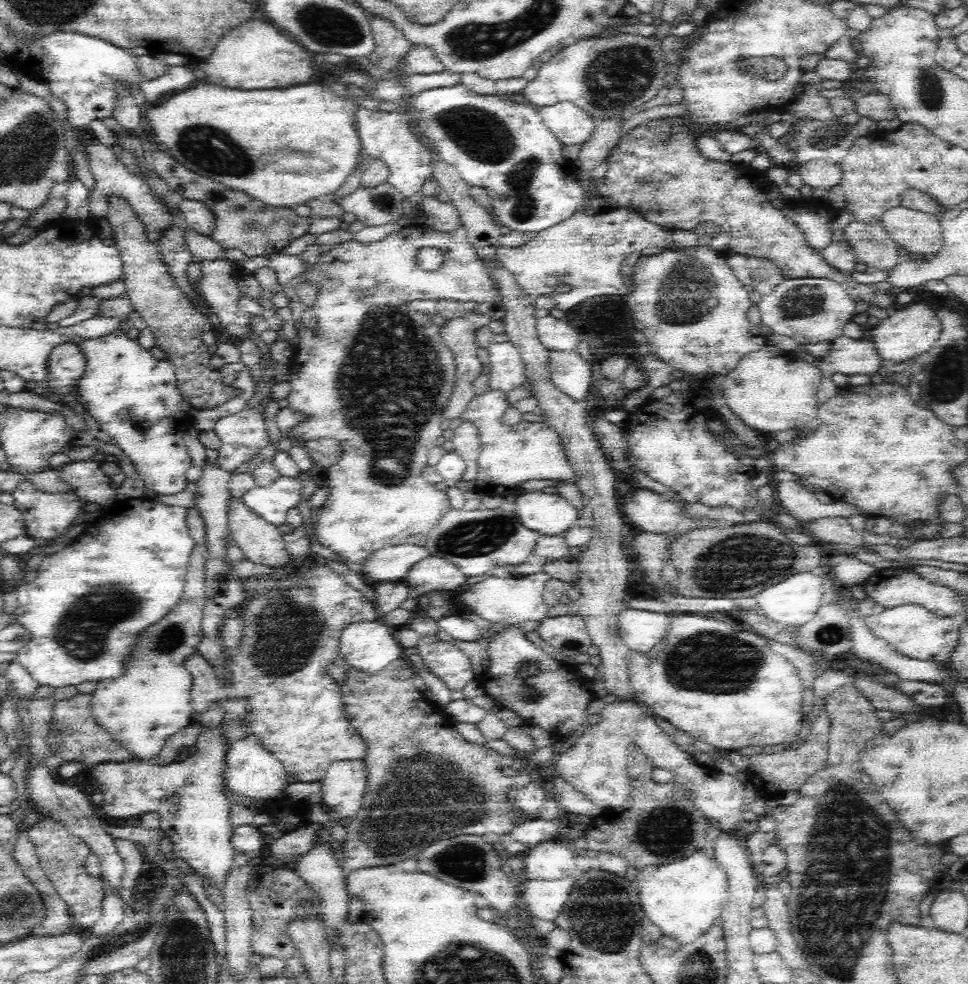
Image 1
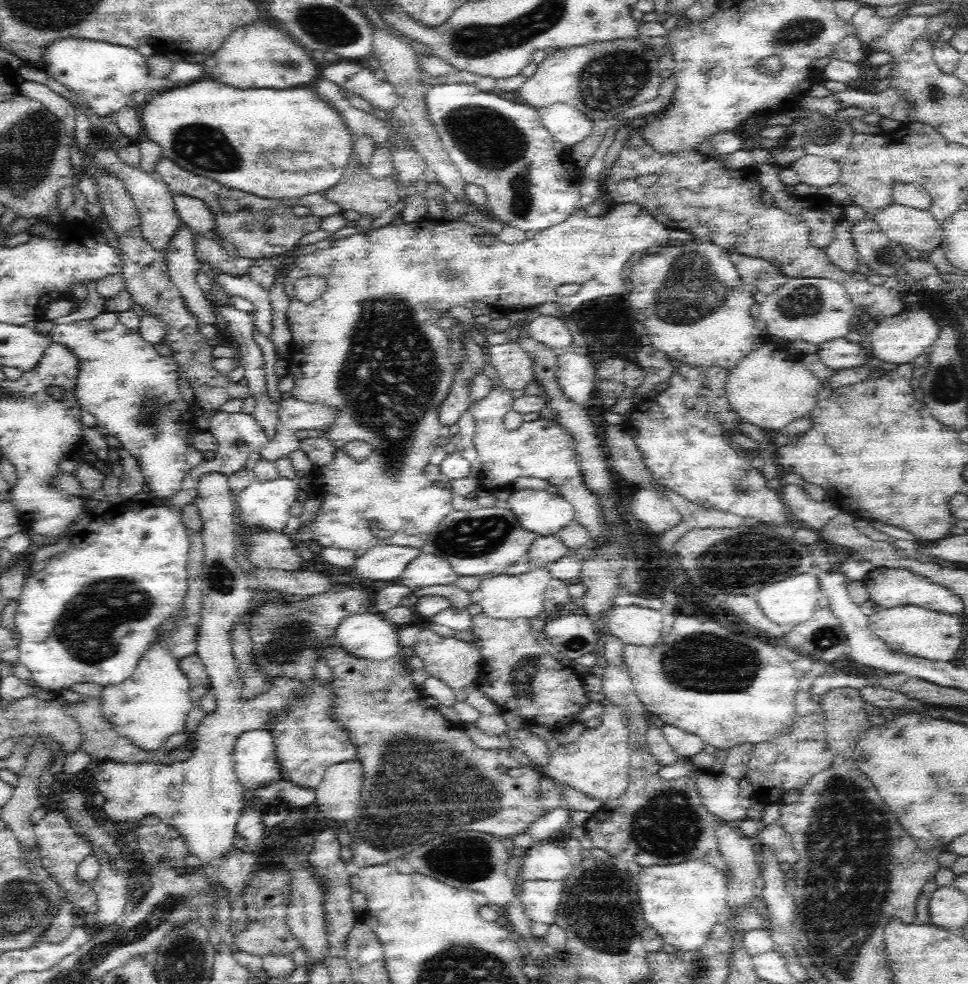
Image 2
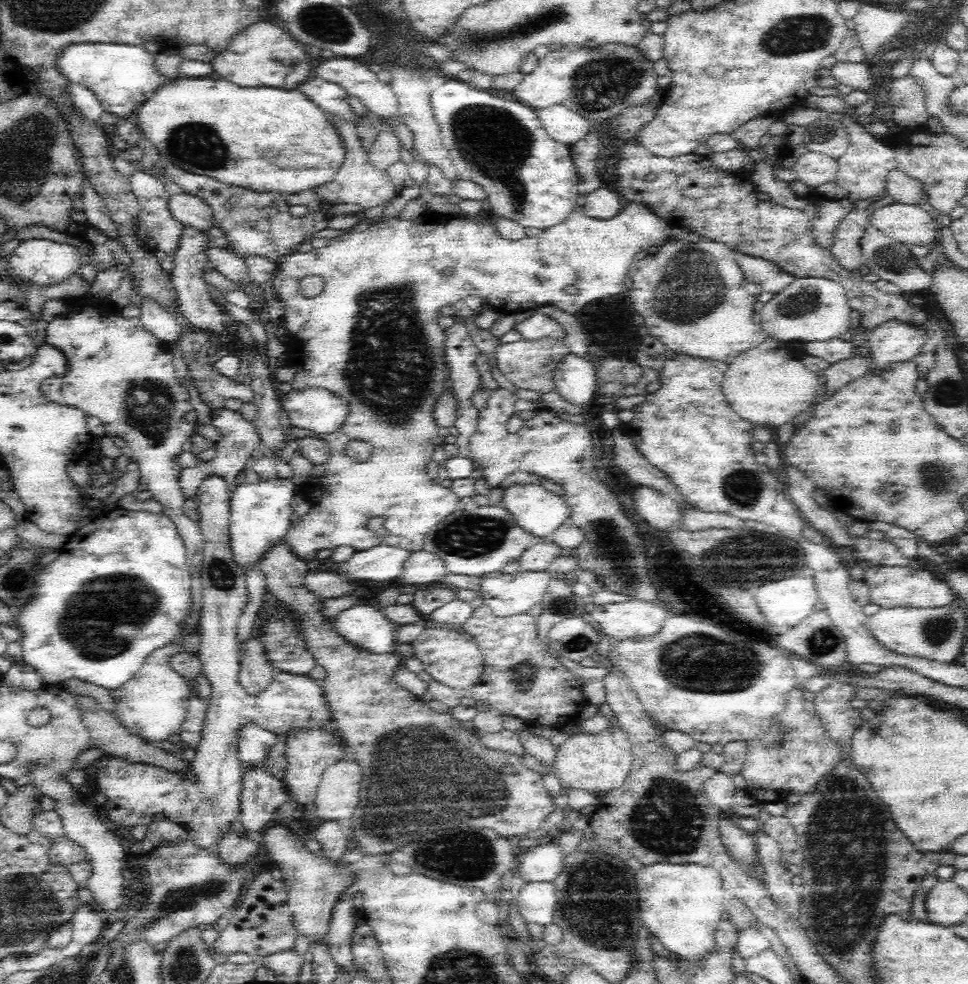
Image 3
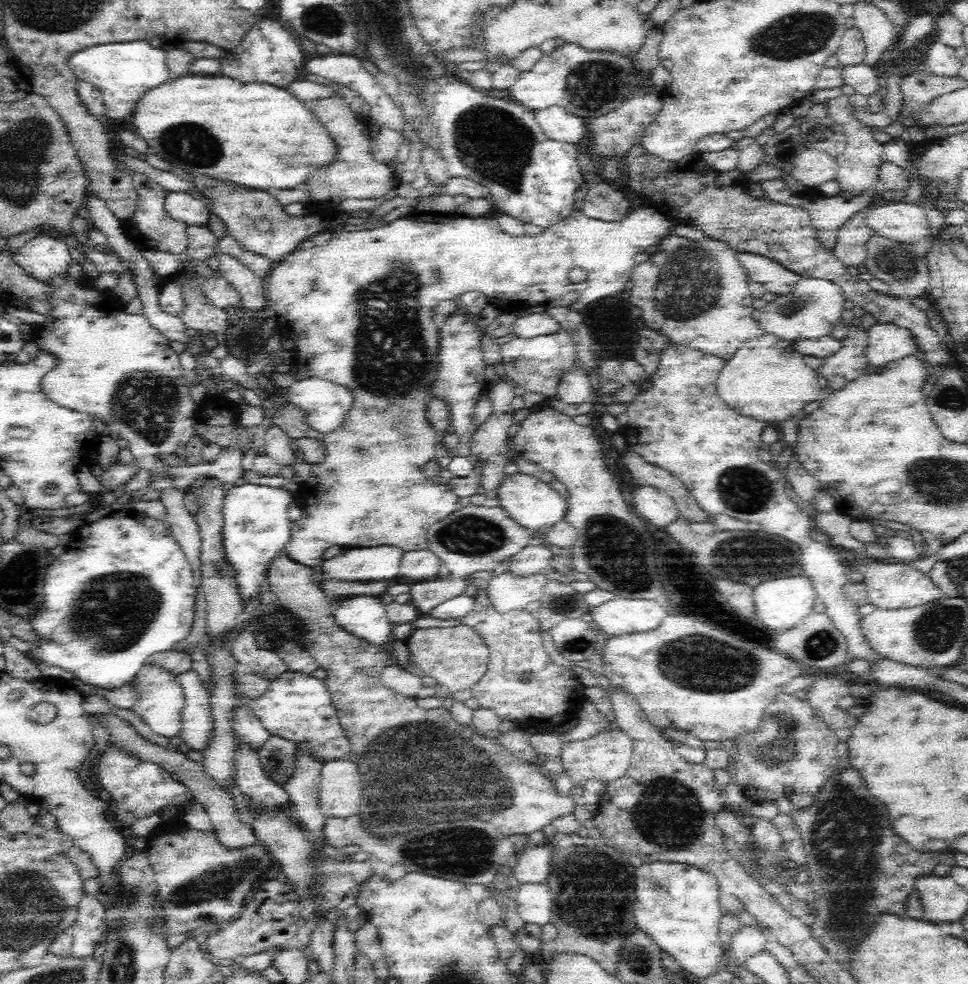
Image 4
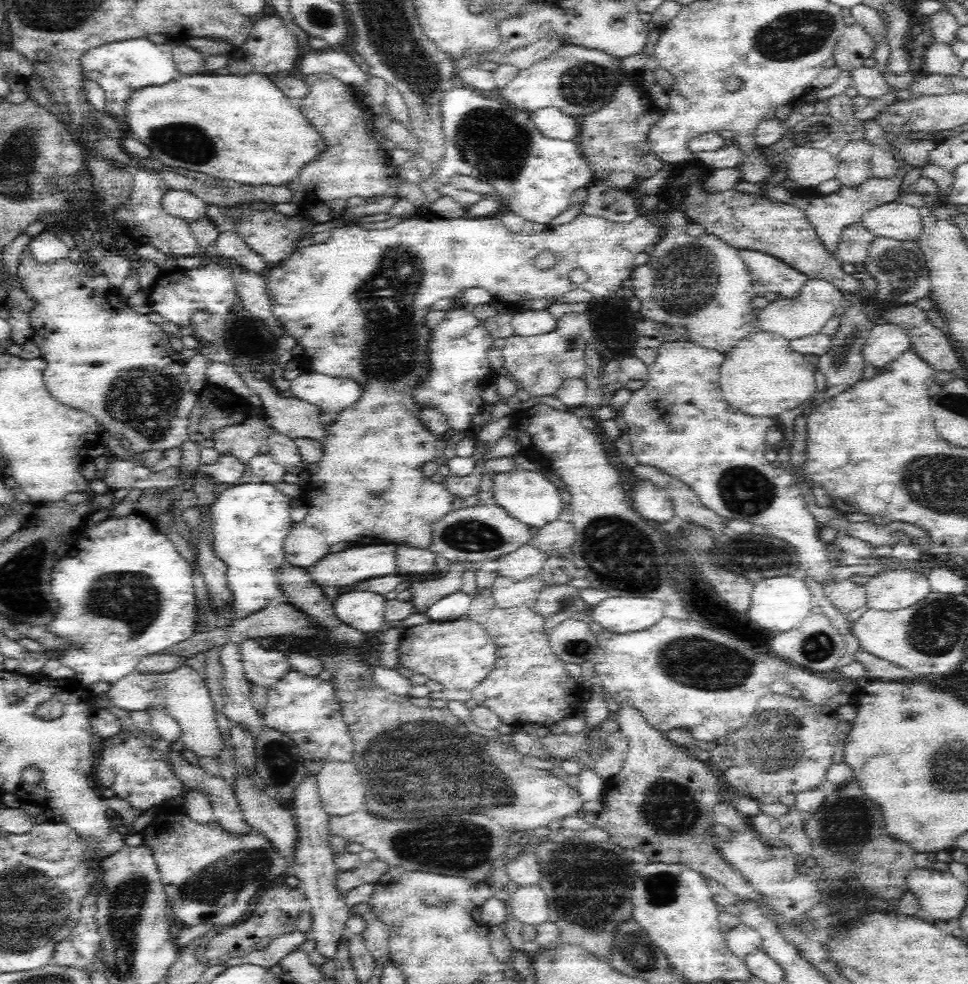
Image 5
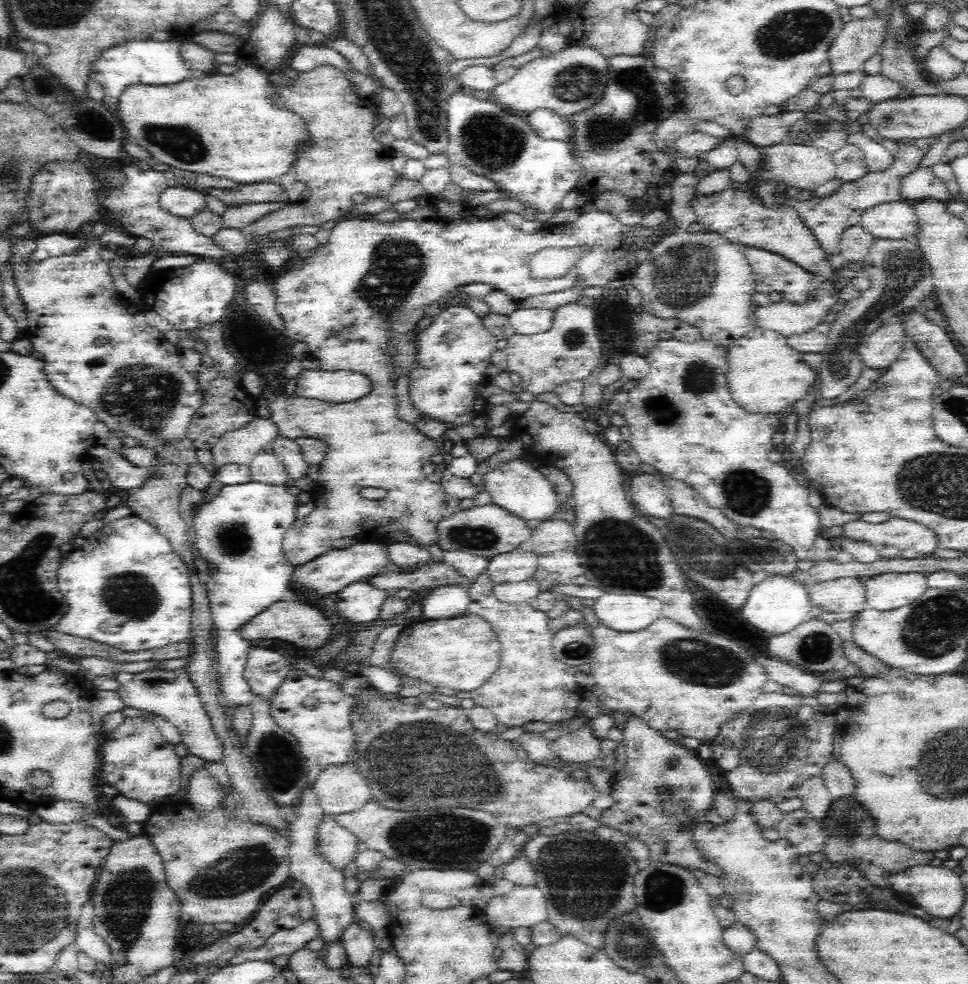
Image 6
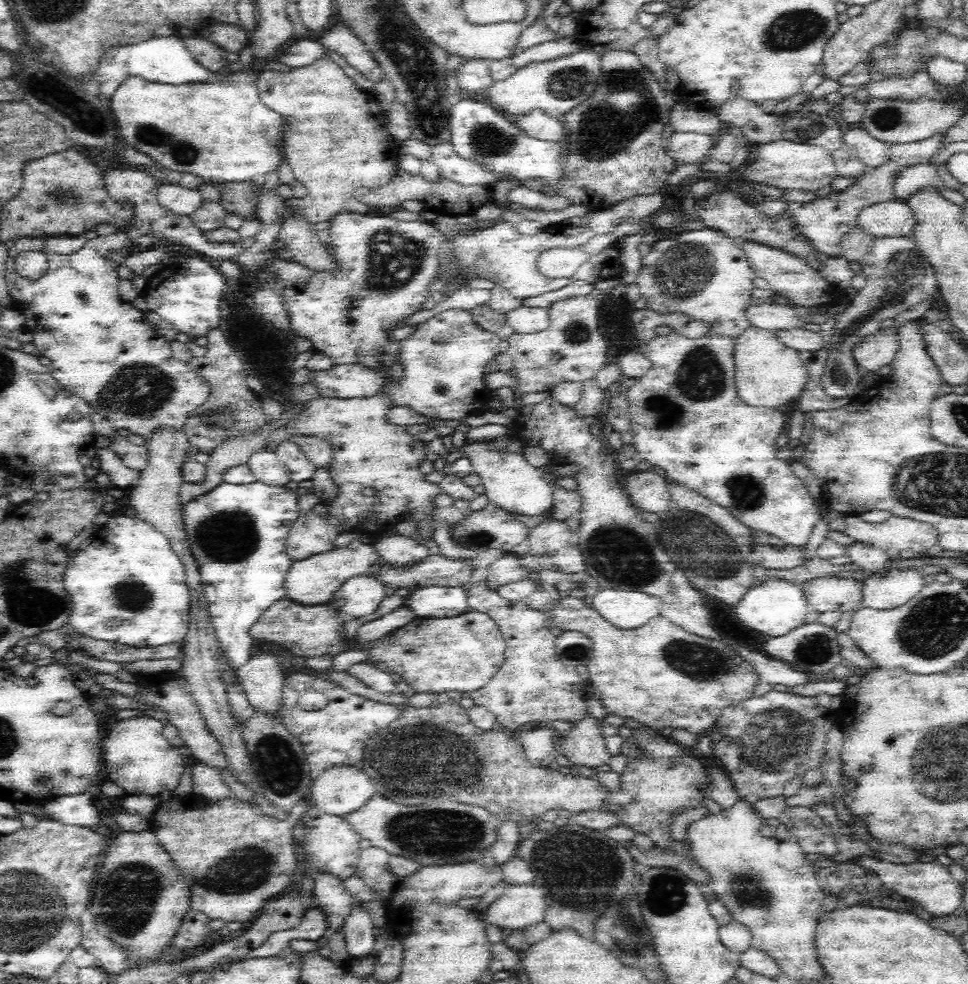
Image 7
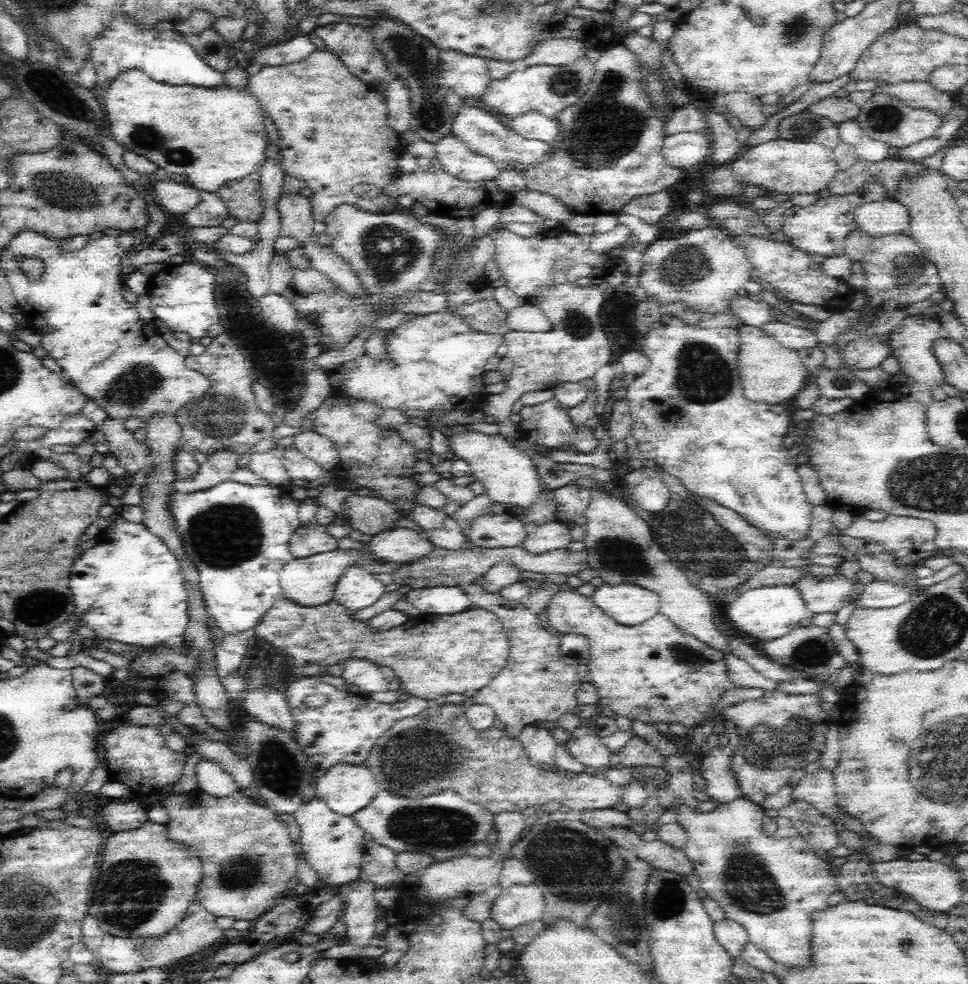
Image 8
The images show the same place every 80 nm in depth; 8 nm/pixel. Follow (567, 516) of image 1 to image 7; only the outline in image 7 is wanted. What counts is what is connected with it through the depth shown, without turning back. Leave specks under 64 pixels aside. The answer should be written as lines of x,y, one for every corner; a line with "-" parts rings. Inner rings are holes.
485,439
467,440
463,448
464,455
472,461
474,474
484,485
484,494
488,496
490,504
506,512
522,514
522,516
540,516
550,513
554,504
554,486
544,480
541,469
530,465
522,453
496,451
488,449
486,444
488,441

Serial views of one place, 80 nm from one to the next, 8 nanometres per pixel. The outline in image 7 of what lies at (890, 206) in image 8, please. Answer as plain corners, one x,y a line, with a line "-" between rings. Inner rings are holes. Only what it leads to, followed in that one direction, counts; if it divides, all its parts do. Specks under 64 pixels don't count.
894,200
867,206
858,216
858,227
879,238
912,237
916,222
904,200

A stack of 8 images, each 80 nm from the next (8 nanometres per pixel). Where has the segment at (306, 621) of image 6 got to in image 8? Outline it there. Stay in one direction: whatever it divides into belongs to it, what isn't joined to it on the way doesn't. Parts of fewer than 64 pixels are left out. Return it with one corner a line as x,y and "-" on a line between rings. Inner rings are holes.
284,597
277,599
275,604
270,608
266,613
264,613
257,626
253,628
254,636
262,638
266,642
270,643
273,647
276,647
282,652
288,654
294,658
294,666
300,664
306,664
306,662
317,662
318,664
327,664
328,666
334,664
334,662
340,662
340,660
346,660
346,658
357,658
357,659
366,659
370,662
373,662
375,665
388,666
392,668
396,677
399,678
401,686
406,689
405,693
410,694
411,696
416,696
420,698
436,699
437,697
442,697
445,695
462,694
470,695
474,692
480,690
483,686
488,686
488,683
498,674
502,669
508,658
508,638
504,633
502,624
500,620
489,612
488,610
480,610
478,608
471,608
465,612
460,612
454,614
454,616
432,616
431,614
425,614
423,616
412,616
408,622
398,626
393,630
388,630
388,632
373,632
366,624
366,622
357,622
353,620
352,616
348,615
348,612
345,611
340,605
336,604
334,601
328,602
327,604
316,606
316,607
304,607
296,605
294,602
287,600

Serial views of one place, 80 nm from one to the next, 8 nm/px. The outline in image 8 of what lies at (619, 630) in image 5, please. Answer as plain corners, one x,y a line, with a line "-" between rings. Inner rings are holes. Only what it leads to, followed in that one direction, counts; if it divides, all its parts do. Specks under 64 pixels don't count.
632,584
600,585
591,602
621,626
638,626
659,613
660,598

